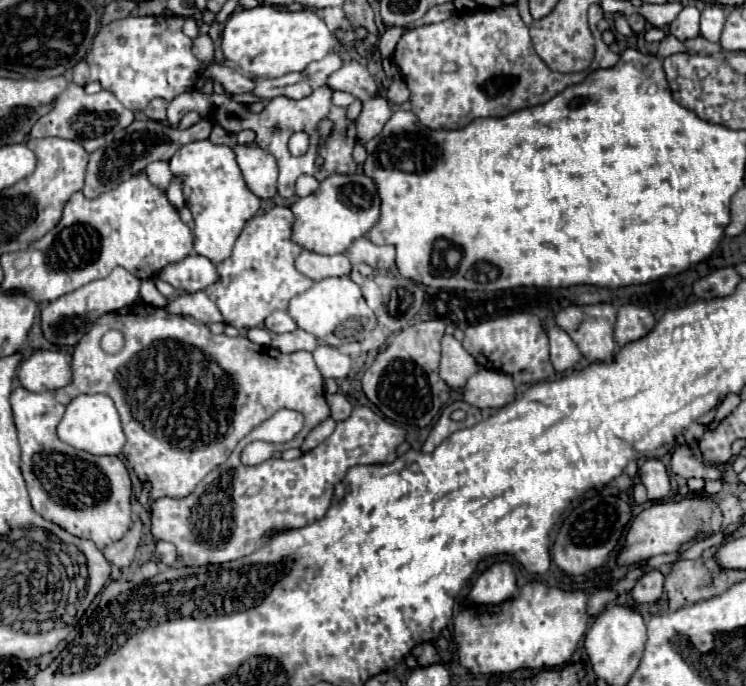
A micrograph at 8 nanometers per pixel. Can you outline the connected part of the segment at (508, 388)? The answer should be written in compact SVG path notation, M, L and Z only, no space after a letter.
M480 369L468 379L462 395L464 401L474 407L504 407L516 397L516 387L510 375Z

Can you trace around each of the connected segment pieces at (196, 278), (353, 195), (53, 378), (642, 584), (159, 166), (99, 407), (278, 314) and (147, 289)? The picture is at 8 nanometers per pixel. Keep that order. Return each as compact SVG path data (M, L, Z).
M196 253L188 255L180 263L168 263L168 267L162 267L158 277L162 281L168 281L174 289L186 291L186 293L202 291L218 279L216 267L212 265L212 261Z
M364 173L330 175L314 193L298 199L290 209L296 215L292 239L308 251L334 255L344 253L352 241L368 235L368 231L376 225L380 219L380 197L376 183Z
M34 351L20 363L18 379L22 387L34 393L66 387L72 383L70 355L64 351Z
M650 571L638 579L638 583L632 589L632 597L638 603L654 603L660 599L662 587L664 587L664 575L660 571Z
M166 161L150 163L146 167L146 175L148 175L148 181L154 187L160 187L160 191L166 191L168 189L168 183L172 181L172 173L170 173L170 167L168 167Z
M78 395L66 405L66 413L58 425L58 437L80 451L92 455L120 455L126 437L120 425L120 415L108 395Z
M274 311L264 323L272 333L290 333L298 327L296 321L286 311Z
M156 277L152 279L144 279L142 285L140 285L140 297L148 303L148 305L154 305L154 307L164 307L168 303L168 299L156 289Z

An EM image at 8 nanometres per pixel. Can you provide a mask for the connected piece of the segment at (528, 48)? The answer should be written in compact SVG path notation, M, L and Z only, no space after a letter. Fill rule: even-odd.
M500 5L498 9L488 9L488 11L480 9L480 11L468 11L468 13L454 13L442 23L410 29L400 37L392 59L398 65L400 73L404 75L404 81L410 89L412 113L420 119L420 123L430 129L460 129L478 117L504 117L518 109L546 103L548 99L564 91L568 85L580 83L588 73L596 69L614 67L618 63L618 55L608 49L608 45L602 41L600 31L596 29L596 23L602 19L602 15L604 13L600 5L592 5L588 9L590 29L596 39L596 55L592 65L580 73L566 73L566 75L554 73L540 61L540 57L536 55L530 43L528 27L520 19L514 5Z

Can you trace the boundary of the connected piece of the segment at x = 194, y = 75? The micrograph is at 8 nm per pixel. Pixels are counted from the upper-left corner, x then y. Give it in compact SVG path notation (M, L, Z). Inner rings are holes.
M172 15L126 17L102 27L86 55L90 81L98 81L112 91L130 111L144 111L154 97L172 101L184 91L192 91L202 75L202 63L192 55L192 39L182 31L184 19Z

